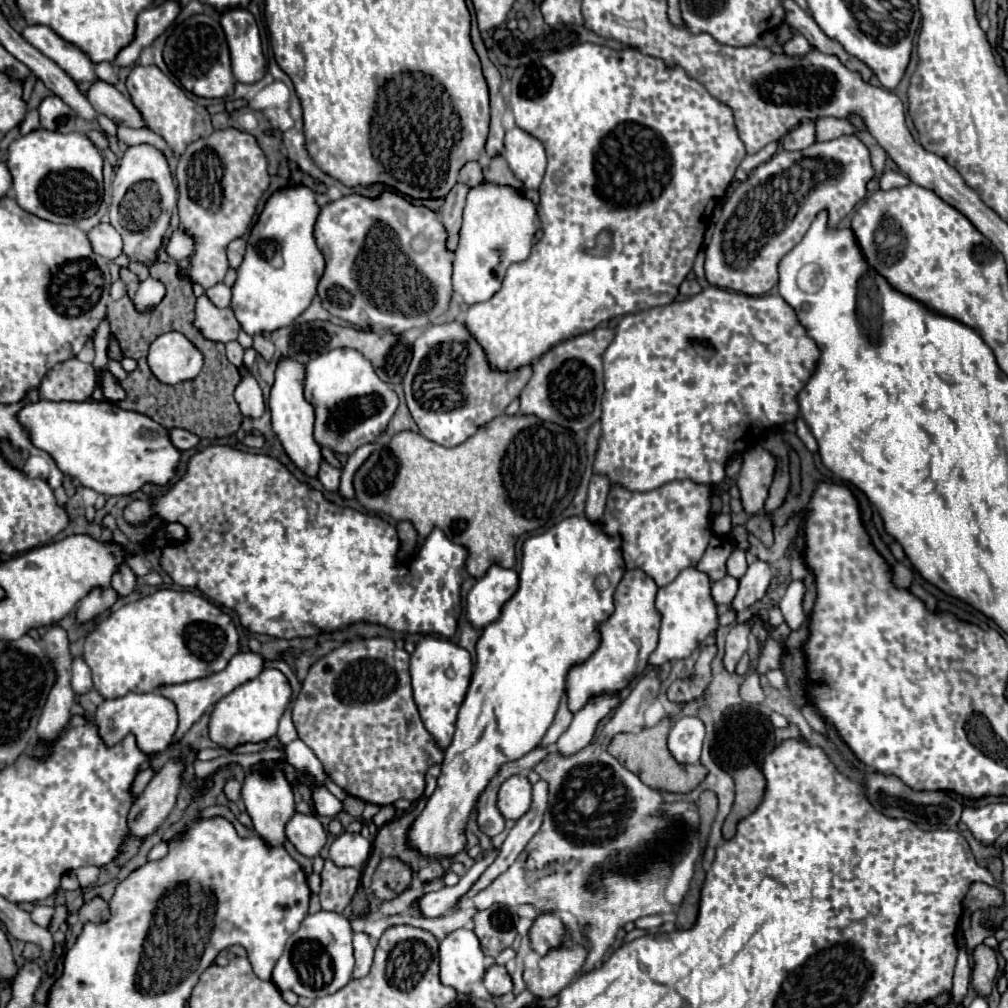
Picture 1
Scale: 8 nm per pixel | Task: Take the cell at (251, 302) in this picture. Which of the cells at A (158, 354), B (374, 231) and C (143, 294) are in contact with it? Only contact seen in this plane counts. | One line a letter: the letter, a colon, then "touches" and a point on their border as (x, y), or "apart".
A: apart
B: touches (319, 251)
C: apart

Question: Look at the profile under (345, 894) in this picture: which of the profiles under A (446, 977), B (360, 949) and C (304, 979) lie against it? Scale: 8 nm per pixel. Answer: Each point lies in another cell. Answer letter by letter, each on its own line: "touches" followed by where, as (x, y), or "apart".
A: apart
B: apart
C: touches (333, 911)

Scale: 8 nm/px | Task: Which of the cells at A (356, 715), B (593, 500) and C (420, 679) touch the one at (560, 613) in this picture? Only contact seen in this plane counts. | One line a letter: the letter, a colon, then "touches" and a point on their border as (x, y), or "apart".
A: touches (443, 756)
B: touches (591, 521)
C: touches (461, 702)

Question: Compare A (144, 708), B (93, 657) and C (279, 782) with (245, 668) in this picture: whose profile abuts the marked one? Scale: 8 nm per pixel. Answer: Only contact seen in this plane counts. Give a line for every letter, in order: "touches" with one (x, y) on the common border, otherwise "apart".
A: touches (176, 710)
B: touches (200, 677)
C: apart

